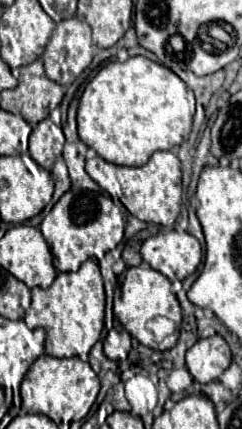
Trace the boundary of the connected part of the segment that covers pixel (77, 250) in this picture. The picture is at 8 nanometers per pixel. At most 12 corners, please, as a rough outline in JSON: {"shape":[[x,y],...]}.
{"shape":[[67,191],[39,225],[57,271],[123,239],[109,195]]}

